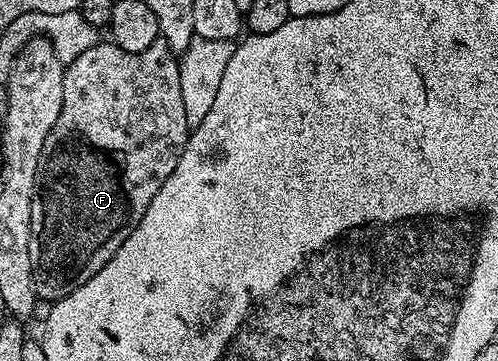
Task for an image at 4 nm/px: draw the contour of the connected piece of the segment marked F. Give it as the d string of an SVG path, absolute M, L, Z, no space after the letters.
M99 42L65 68L63 106L47 142L43 142L31 202L31 278L38 301L61 300L83 286L87 278L99 274L137 229L151 198L159 194L159 186L171 178L191 131L187 110L183 110L182 79L178 57L163 42L138 52Z

